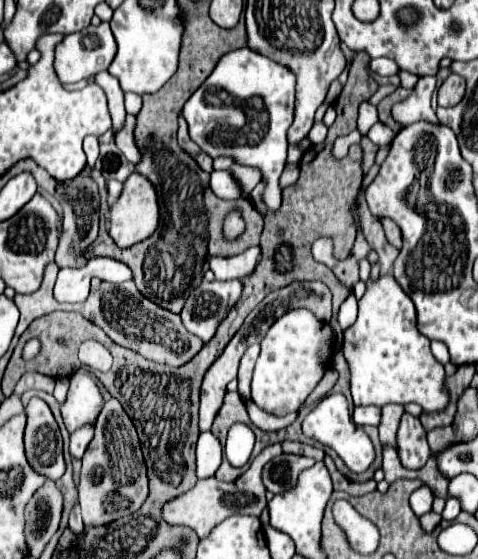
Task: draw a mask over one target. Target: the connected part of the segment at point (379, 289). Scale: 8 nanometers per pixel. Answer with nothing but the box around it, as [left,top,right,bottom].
[343,275,449,413]

